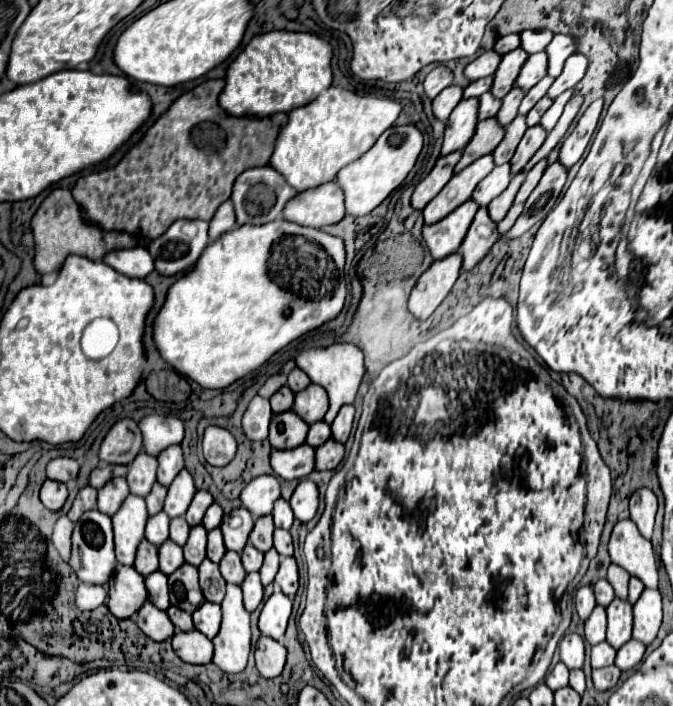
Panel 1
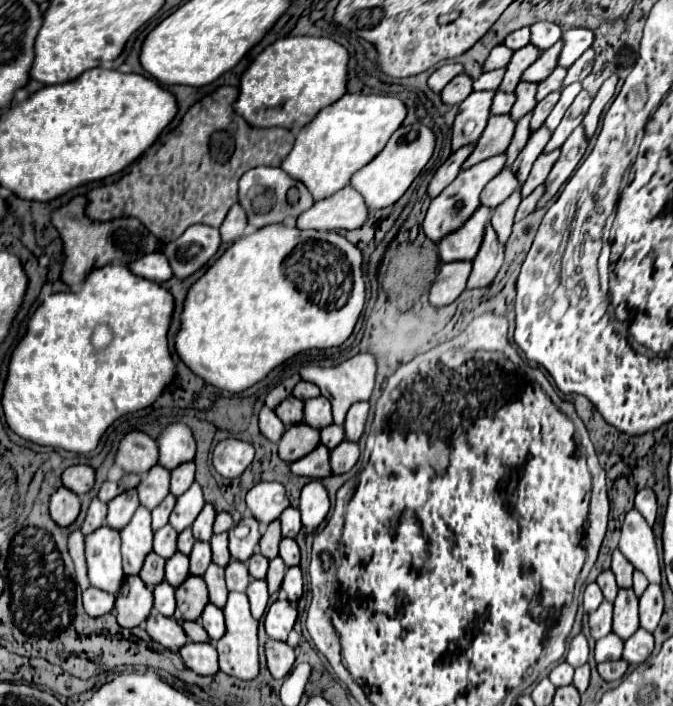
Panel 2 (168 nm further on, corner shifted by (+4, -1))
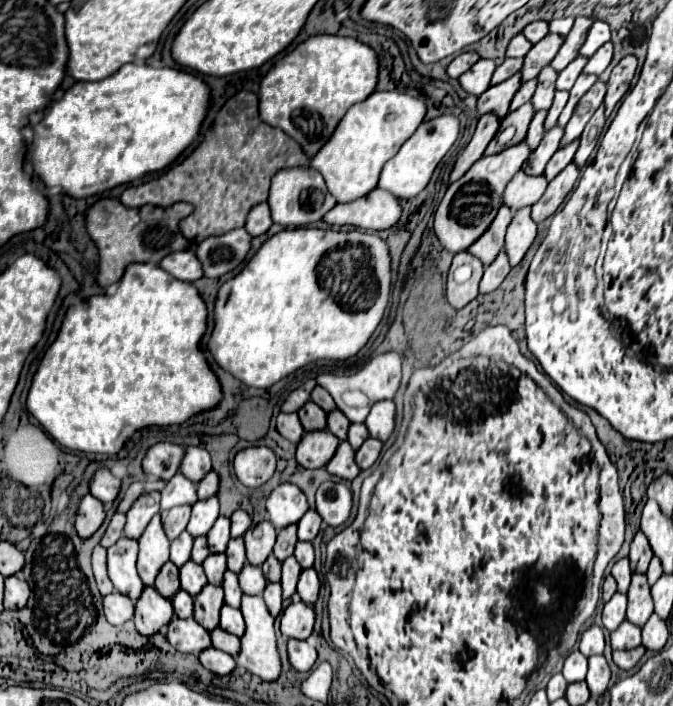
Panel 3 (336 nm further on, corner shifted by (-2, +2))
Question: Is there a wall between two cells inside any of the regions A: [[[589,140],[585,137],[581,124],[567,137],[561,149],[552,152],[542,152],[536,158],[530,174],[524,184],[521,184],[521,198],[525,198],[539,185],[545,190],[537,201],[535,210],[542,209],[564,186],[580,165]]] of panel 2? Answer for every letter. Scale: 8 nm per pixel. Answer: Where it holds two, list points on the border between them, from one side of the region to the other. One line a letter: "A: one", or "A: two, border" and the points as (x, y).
A: two, border (560, 149), (551, 167), (543, 184)

